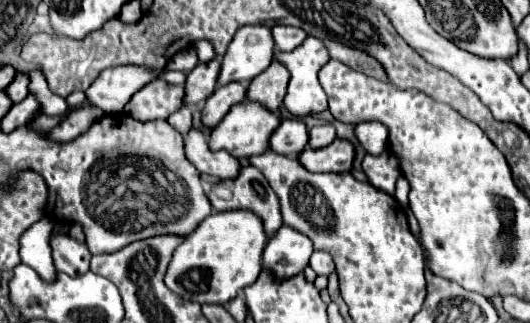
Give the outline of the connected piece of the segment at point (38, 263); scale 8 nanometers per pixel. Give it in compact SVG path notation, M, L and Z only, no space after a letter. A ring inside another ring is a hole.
M43 217L41 221L33 223L33 227L25 231L25 235L21 235L21 261L35 269L37 275L47 283L53 283L57 279L49 245L53 225L55 223L49 217Z

